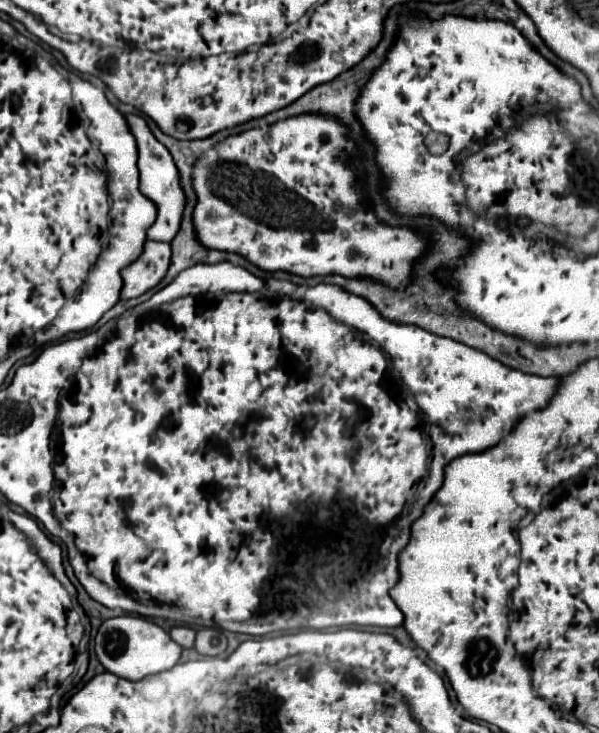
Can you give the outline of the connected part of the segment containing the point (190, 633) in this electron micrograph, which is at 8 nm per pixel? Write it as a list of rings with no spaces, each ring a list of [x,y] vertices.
[[[173,626],[169,634],[181,648],[191,648],[193,642],[195,642],[197,632],[193,628],[189,628],[189,626]]]

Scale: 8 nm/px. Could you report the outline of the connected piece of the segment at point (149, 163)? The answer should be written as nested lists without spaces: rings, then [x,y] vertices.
[[[127,114],[125,118],[129,122],[129,128],[131,128],[133,136],[137,138],[141,192],[157,204],[157,220],[149,228],[147,238],[149,240],[161,240],[161,242],[171,242],[175,238],[175,234],[179,232],[179,228],[181,228],[183,210],[185,210],[185,204],[187,204],[187,196],[183,192],[181,180],[179,180],[179,170],[175,168],[175,162],[171,160],[171,154],[167,152],[167,148],[163,148],[163,144],[159,144],[159,140],[155,140],[147,122],[139,114]]]

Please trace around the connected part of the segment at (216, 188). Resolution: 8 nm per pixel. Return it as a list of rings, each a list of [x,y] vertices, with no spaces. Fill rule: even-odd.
[[[295,116],[269,128],[229,136],[213,152],[199,158],[193,178],[199,198],[193,212],[199,242],[207,248],[237,252],[267,272],[285,270],[305,278],[323,274],[375,276],[389,286],[403,284],[415,258],[425,252],[425,240],[409,228],[379,224],[375,214],[361,206],[357,172],[345,166],[347,156],[355,156],[357,150],[343,136],[345,130],[339,124],[331,116]]]

